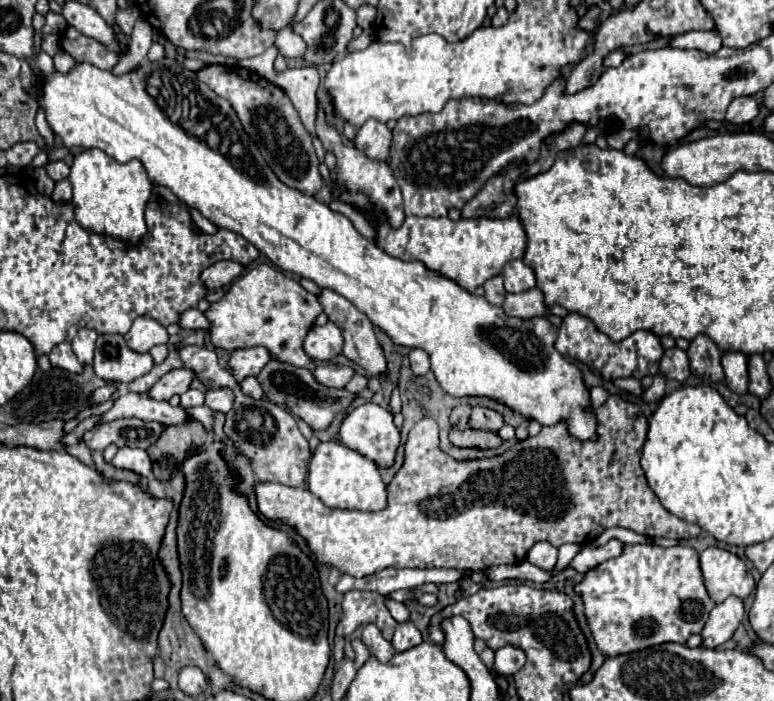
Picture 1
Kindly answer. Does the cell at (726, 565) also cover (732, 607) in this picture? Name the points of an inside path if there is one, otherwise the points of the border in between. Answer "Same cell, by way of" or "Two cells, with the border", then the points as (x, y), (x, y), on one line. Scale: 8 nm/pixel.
Two cells, with the border (716, 604), (724, 602), (727, 598), (730, 598), (731, 596), (736, 596), (737, 598), (740, 598), (741, 600), (744, 600), (746, 602)

